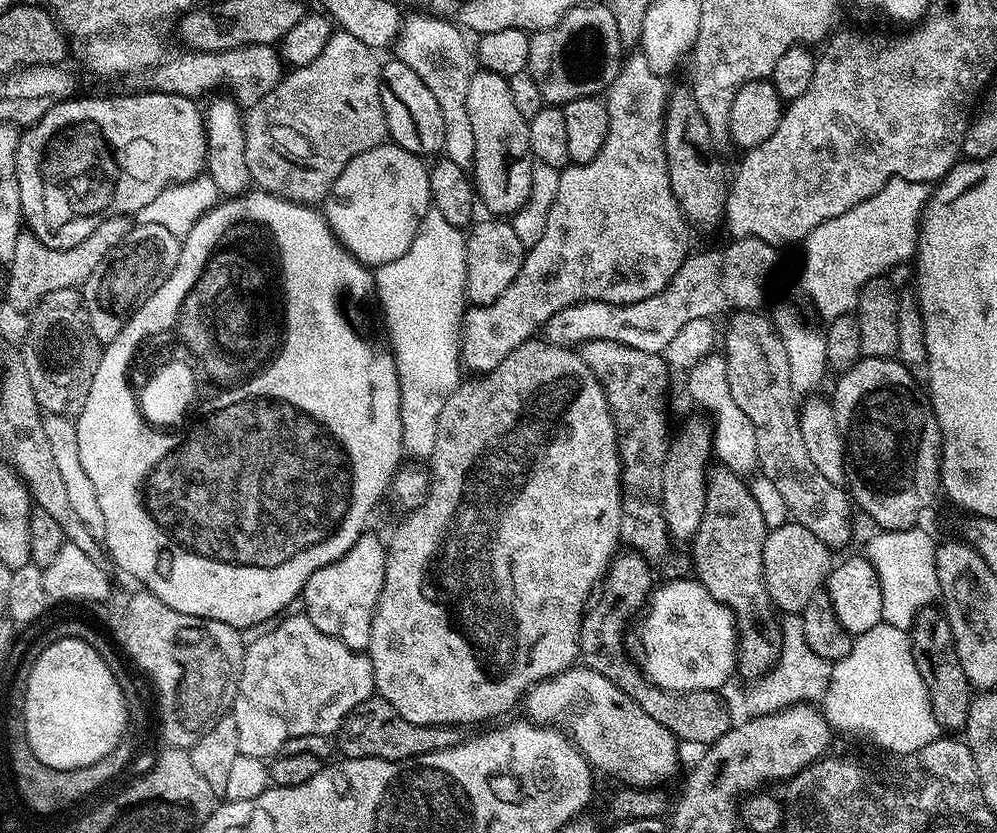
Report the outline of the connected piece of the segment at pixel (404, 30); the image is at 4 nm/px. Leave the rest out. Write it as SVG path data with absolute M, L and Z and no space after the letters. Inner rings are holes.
M412 14L400 25L400 36L394 45L395 59L406 62L422 82L434 94L442 110L444 123L443 155L458 166L471 169L474 158L474 129L470 126L470 113L466 110L466 93L470 90L470 78L474 71L474 56L470 44L464 41L465 33L451 19L439 20L436 16Z

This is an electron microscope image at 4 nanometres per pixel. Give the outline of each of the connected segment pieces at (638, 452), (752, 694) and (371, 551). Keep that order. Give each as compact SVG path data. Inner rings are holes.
M591 340L579 345L578 351L582 362L590 366L604 387L618 434L622 496L621 541L631 551L643 555L650 565L657 566L671 554L674 546L661 504L663 464L670 443L668 416L664 413L664 395L668 392L670 367L661 353L634 350L634 346L622 346L622 342Z
M785 615L781 621L779 658L771 671L763 673L751 683L753 685L744 698L744 704L749 711L747 713L764 716L766 713L780 712L790 705L821 701L829 688L832 665L831 661L818 656L806 643L800 616Z
M365 534L346 550L342 558L327 564L322 570L314 570L302 593L303 615L318 626L324 634L338 638L356 652L364 652L370 646L370 630L382 594L384 567L388 561L385 541Z

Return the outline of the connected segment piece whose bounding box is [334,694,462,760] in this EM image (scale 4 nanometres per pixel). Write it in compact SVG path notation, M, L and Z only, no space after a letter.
M378 694L362 702L342 722L339 732L335 733L334 744L341 757L382 758L383 760L405 760L418 758L422 754L430 754L438 750L453 748L462 739L459 727L443 724L442 726L418 726L414 722L406 722L390 702L386 702Z

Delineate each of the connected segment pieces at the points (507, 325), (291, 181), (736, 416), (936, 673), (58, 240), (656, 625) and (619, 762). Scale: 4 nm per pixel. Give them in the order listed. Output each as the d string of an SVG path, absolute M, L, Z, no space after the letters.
M632 54L621 63L618 78L609 86L606 93L604 105L608 111L608 129L606 130L606 142L602 142L602 150L598 150L598 155L590 158L590 162L585 164L572 164L563 169L558 182L558 195L554 198L554 206L550 206L550 218L546 220L546 230L534 246L527 249L524 253L522 270L518 270L518 278L506 286L506 290L494 302L483 306L472 306L464 313L462 327L460 329L460 362L469 373L483 374L494 370L506 354L513 352L518 346L522 346L527 340L533 339L543 329L546 321L558 310L566 306L590 302L606 302L607 304L633 304L642 302L642 298L650 298L654 294L661 292L668 285L670 278L682 266L682 262L690 255L688 248L688 232L690 225L684 218L684 212L680 208L678 198L674 198L674 190L670 186L670 174L668 173L668 163L666 162L666 150L664 149L664 107L668 105L670 88L667 88L665 77L660 76L650 68L650 62L646 60L643 54Z
M343 30L333 31L331 38L326 42L326 47L322 50L322 54L318 54L318 58L314 58L314 62L310 62L301 68L292 68L287 75L280 79L278 86L274 86L274 90L270 90L270 94L266 94L266 98L262 98L262 102L258 102L254 107L247 109L246 115L243 117L244 133L246 134L246 166L250 169L253 185L259 191L269 192L284 200L292 200L296 204L319 205L331 193L338 174L342 174L342 170L346 170L349 162L358 158L358 154L383 144L389 139L386 114L382 110L382 94L380 93L382 60L381 57L376 56L379 55L374 49L366 46L366 42L358 42L358 38L354 38L354 34Z
M712 352L701 359L691 370L687 371L688 392L692 399L696 400L712 416L712 443L713 455L717 461L739 472L748 474L752 468L757 467L757 432L754 424L750 422L746 414L736 405L730 395L729 382L726 381L726 364L723 355Z
M939 607L923 608L914 618L910 635L914 666L918 670L918 674L922 674L922 682L926 682L934 718L940 724L941 729L963 729L966 718L970 714L974 689L966 678L966 670L962 670L962 662L958 662L958 650L947 616Z
M143 91L142 94L122 94L108 98L82 98L75 97L64 100L51 107L42 116L38 123L27 127L22 133L19 142L18 156L15 165L18 173L19 198L21 217L27 229L33 236L39 238L44 245L52 249L68 249L78 245L82 239L88 238L98 226L112 216L138 214L142 207L152 202L162 190L172 184L192 181L194 177L201 175L207 167L206 150L208 149L208 136L205 133L203 111L196 106L197 101L193 97L178 94L166 94L165 92Z
M695 578L672 580L651 593L640 624L640 660L638 667L645 678L667 692L714 692L737 671L736 619L722 602L718 602Z
M573 666L567 668L565 671L554 675L549 679L544 679L540 683L536 683L529 688L524 699L522 701L522 709L524 708L523 715L527 717L531 722L536 724L543 724L545 726L555 726L563 731L567 732L567 735L571 738L572 742L587 758L590 765L592 765L595 771L600 771L614 777L619 778L619 783L626 785L631 788L654 788L661 787L663 783L672 779L678 772L680 766L680 756L678 754L677 748L680 747L679 741L673 735L672 732L666 730L660 722L655 722L654 718L650 717L650 714L646 713L646 710L642 709L642 706L638 705L638 702L634 702L629 695L627 695L620 687L616 684L610 682L604 675L598 674L597 671L594 671L593 668L587 666Z

